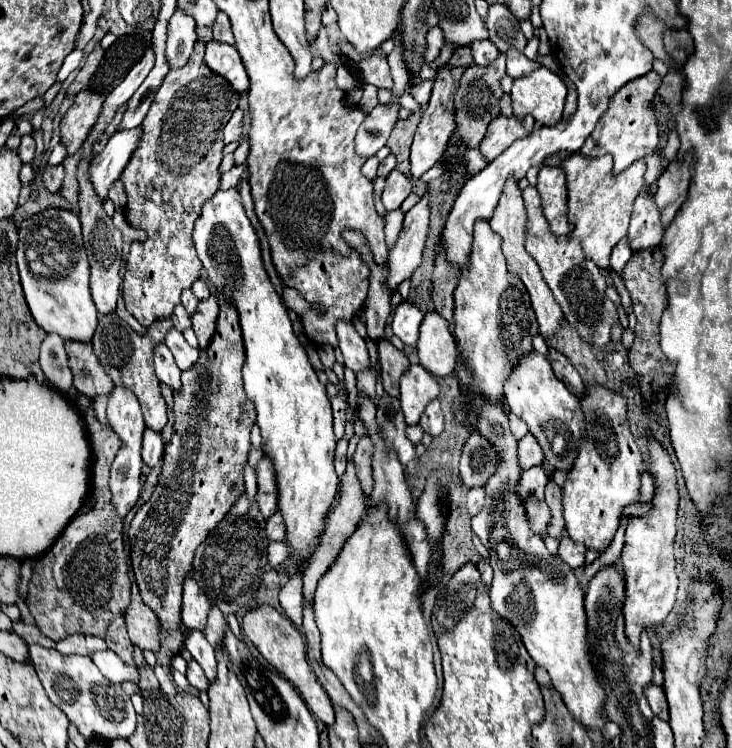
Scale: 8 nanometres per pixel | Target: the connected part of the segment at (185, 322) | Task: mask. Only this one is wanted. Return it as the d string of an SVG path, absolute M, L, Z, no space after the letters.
M181 304L175 306L175 310L173 310L173 314L171 314L171 320L173 320L173 324L175 324L175 328L177 328L179 332L183 332L185 328L191 326L191 320L189 320L189 316L187 316L187 312L185 312L185 308L183 308Z

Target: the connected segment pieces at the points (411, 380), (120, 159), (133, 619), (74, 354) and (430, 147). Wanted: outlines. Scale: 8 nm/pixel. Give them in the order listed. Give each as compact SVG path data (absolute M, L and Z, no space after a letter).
M413 364L401 376L401 408L407 424L417 424L429 400L439 396L439 384L423 366Z
M141 126L133 128L133 130L119 130L117 134L113 134L109 138L103 152L99 156L95 156L93 168L91 168L91 180L93 180L93 186L97 188L97 194L101 196L101 200L107 198L109 186L115 180L119 180L119 176L123 174L125 166L129 164L129 158L141 144L141 136L143 136Z
M133 582L133 588L131 588L129 608L125 610L123 616L125 616L125 622L127 622L127 632L129 632L131 642L139 648L147 648L151 652L157 652L159 650L161 626L159 626L157 616L151 612L151 608L141 600L135 582Z
M65 342L69 368L73 372L73 386L77 392L97 398L113 390L111 378L103 372L99 360L93 356L91 344L83 342Z
M443 66L437 72L431 100L429 100L427 108L423 110L421 124L419 124L415 140L411 144L411 176L413 178L421 178L421 174L425 174L429 168L433 168L437 162L441 162L441 156L445 154L449 138L455 132L453 96L455 96L455 92L459 88L459 78L461 78L463 72L465 72L465 68L449 68L449 66Z

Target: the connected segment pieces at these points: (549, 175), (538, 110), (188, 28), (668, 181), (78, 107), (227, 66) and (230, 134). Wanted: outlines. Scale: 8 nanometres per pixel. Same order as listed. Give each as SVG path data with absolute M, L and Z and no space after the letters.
M541 166L537 190L543 200L543 210L553 234L567 234L567 178L561 168Z
M541 66L513 82L511 98L515 118L523 120L525 116L533 116L543 126L555 126L561 122L567 86L557 74Z
M179 8L169 20L167 26L167 62L171 68L183 68L193 54L193 46L197 42L197 32L193 18L181 12Z
M691 154L685 156L685 162L669 164L667 170L657 180L657 192L653 196L653 202L659 208L663 228L671 224L677 210L687 198L687 188L689 188L689 178L691 178L689 162L691 162Z
M85 90L75 96L73 108L65 114L61 122L61 144L67 146L69 154L75 154L85 142L89 130L97 122L97 116L101 114L103 102L105 96L93 90Z
M207 42L205 50L205 64L221 74L237 92L245 92L249 88L249 76L245 72L245 66L241 62L241 56L235 46L223 44L223 42Z
M237 108L231 116L231 120L227 122L223 134L225 134L225 144L233 142L233 140L239 140L241 138L241 126L243 126L243 112Z

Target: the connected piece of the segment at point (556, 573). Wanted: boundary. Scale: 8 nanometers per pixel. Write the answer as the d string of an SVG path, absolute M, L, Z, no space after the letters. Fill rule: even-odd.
M473 394L467 396L467 400L481 408L483 418L477 422L477 430L487 436L491 444L495 444L499 456L503 458L485 486L485 512L471 518L473 532L481 538L491 554L491 568L495 572L489 588L491 606L499 616L515 626L535 664L549 672L553 688L561 694L573 718L587 730L601 732L609 722L605 714L607 694L589 656L585 592L573 574L573 568L569 568L559 556L551 556L543 544L543 538L529 532L525 510L521 508L521 500L517 500L513 490L521 468L517 464L517 442L509 430L505 408L481 404L481 400L477 400ZM497 522L503 524L505 536L495 536Z

